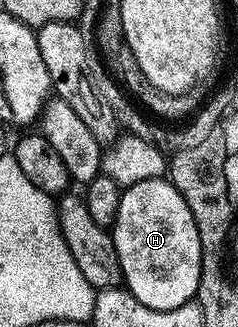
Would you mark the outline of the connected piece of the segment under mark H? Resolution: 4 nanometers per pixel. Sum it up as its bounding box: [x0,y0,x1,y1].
[112,178,202,310]

